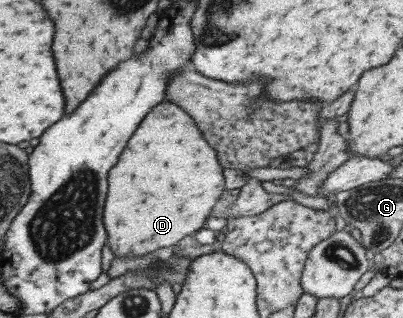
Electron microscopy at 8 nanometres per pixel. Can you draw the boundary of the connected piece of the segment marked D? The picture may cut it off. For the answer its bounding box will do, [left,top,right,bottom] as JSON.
[102,98,224,258]

